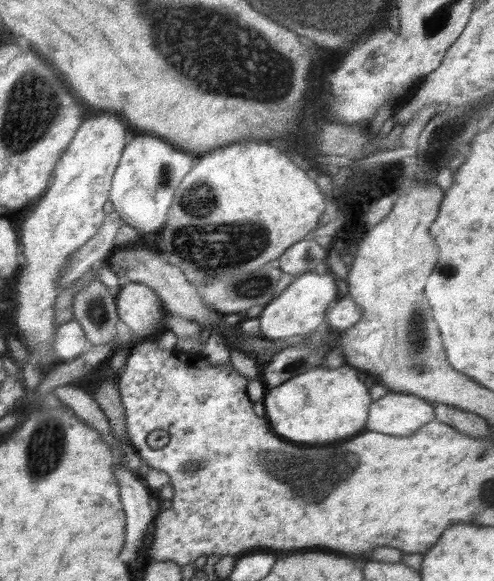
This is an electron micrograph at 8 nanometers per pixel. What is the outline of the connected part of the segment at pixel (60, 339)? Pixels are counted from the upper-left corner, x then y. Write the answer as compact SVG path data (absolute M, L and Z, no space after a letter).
M75 319L59 325L52 339L54 353L64 361L74 360L91 349L92 346L90 340L85 337L82 326Z

